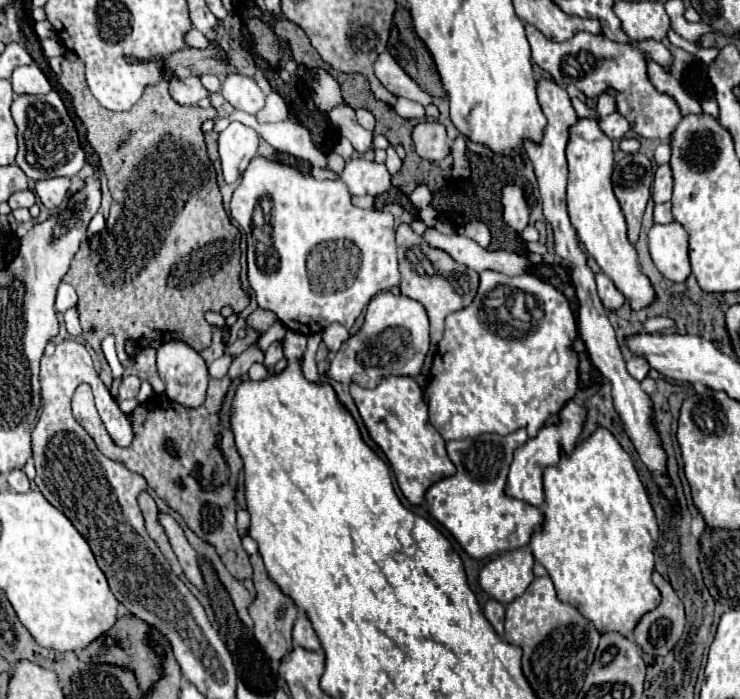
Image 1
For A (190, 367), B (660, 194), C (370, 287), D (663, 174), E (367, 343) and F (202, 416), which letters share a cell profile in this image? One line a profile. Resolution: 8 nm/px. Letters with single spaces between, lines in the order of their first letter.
A
B D
C
E
F

